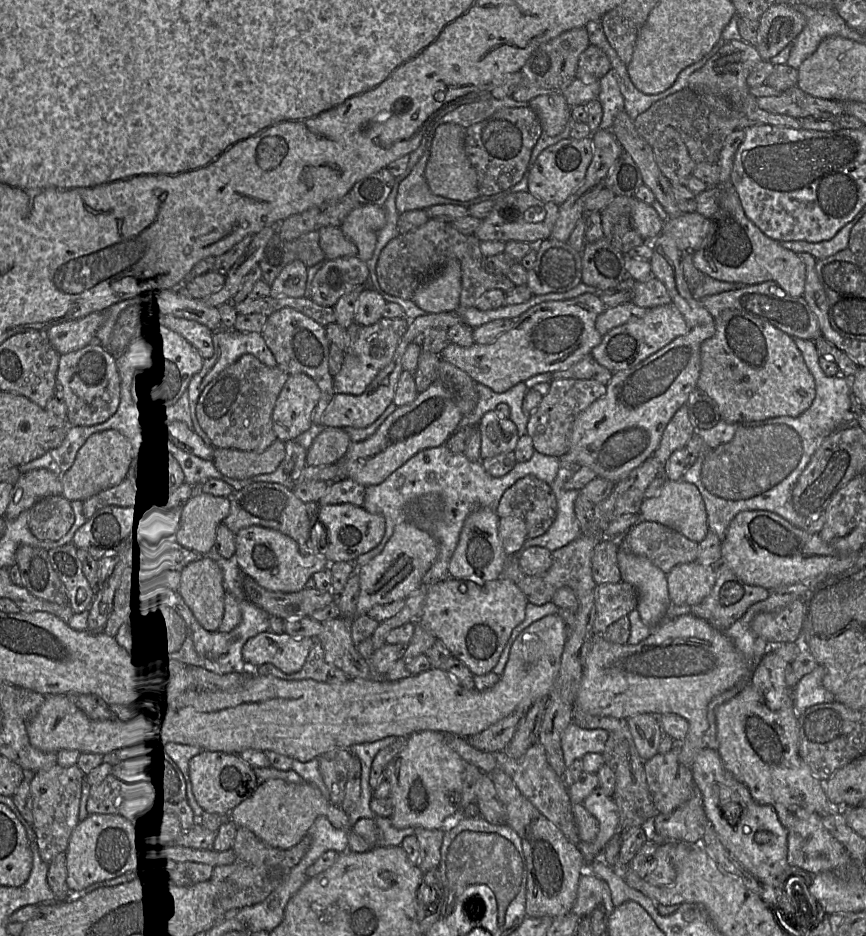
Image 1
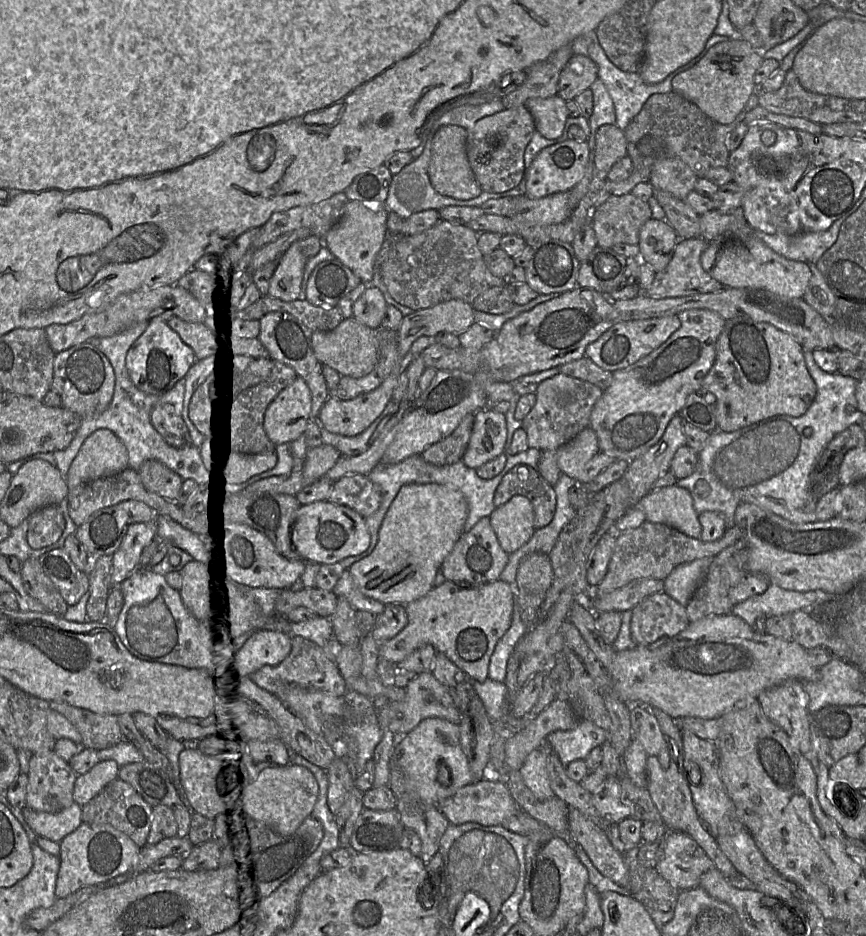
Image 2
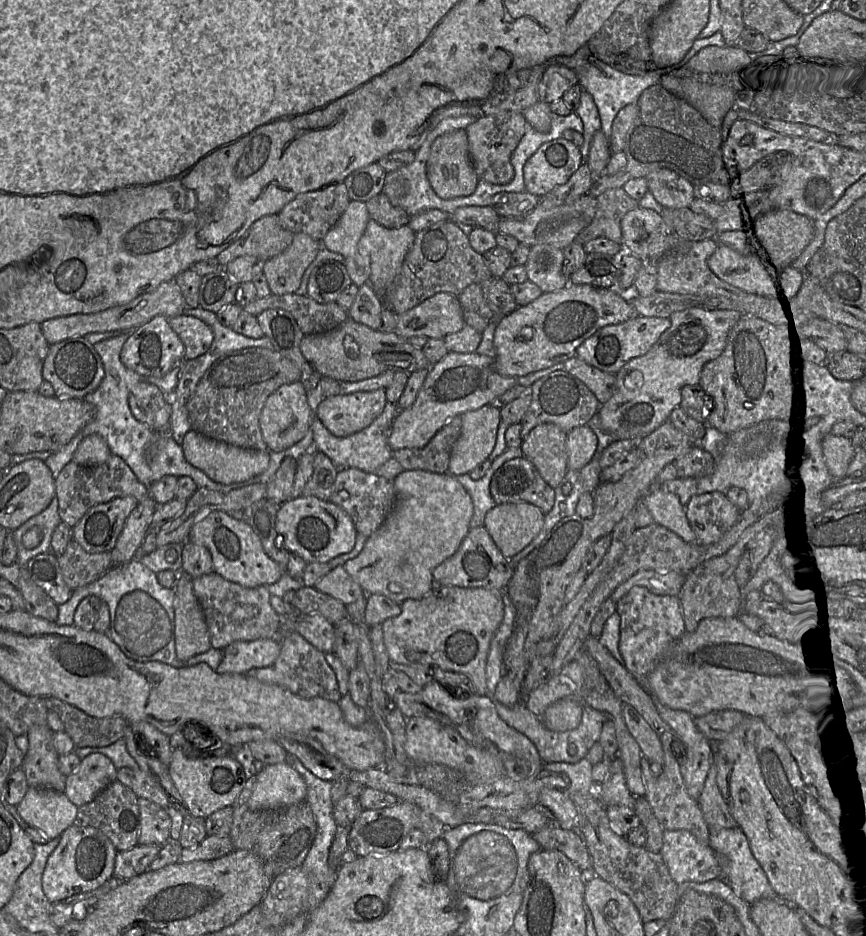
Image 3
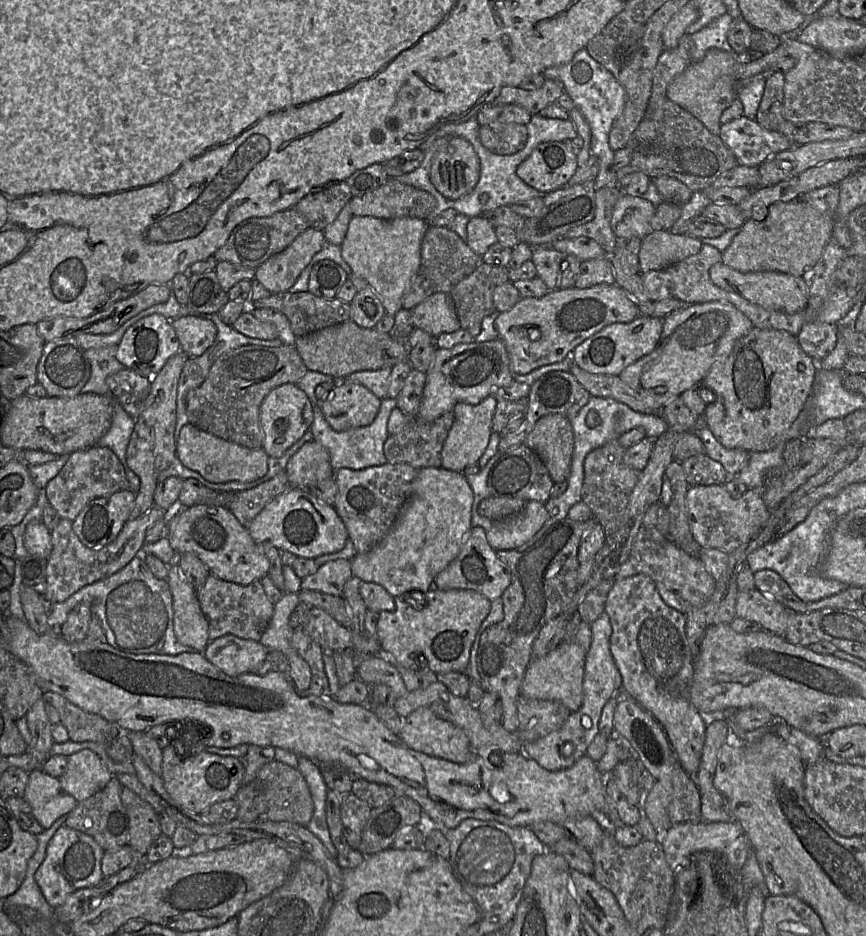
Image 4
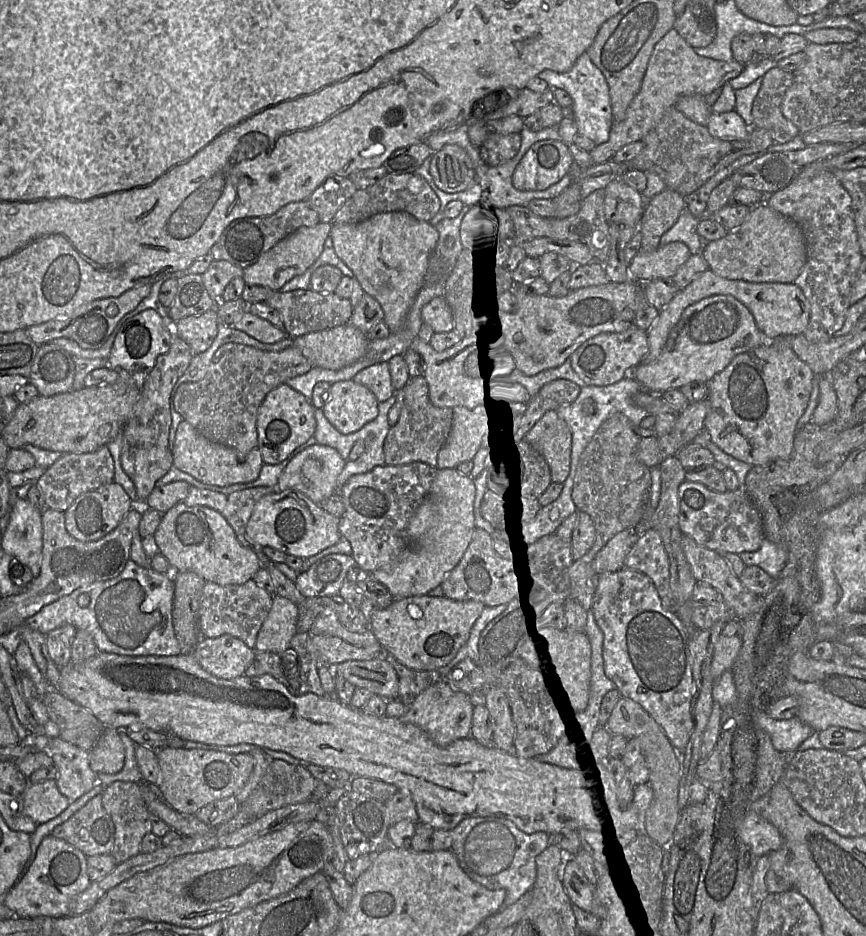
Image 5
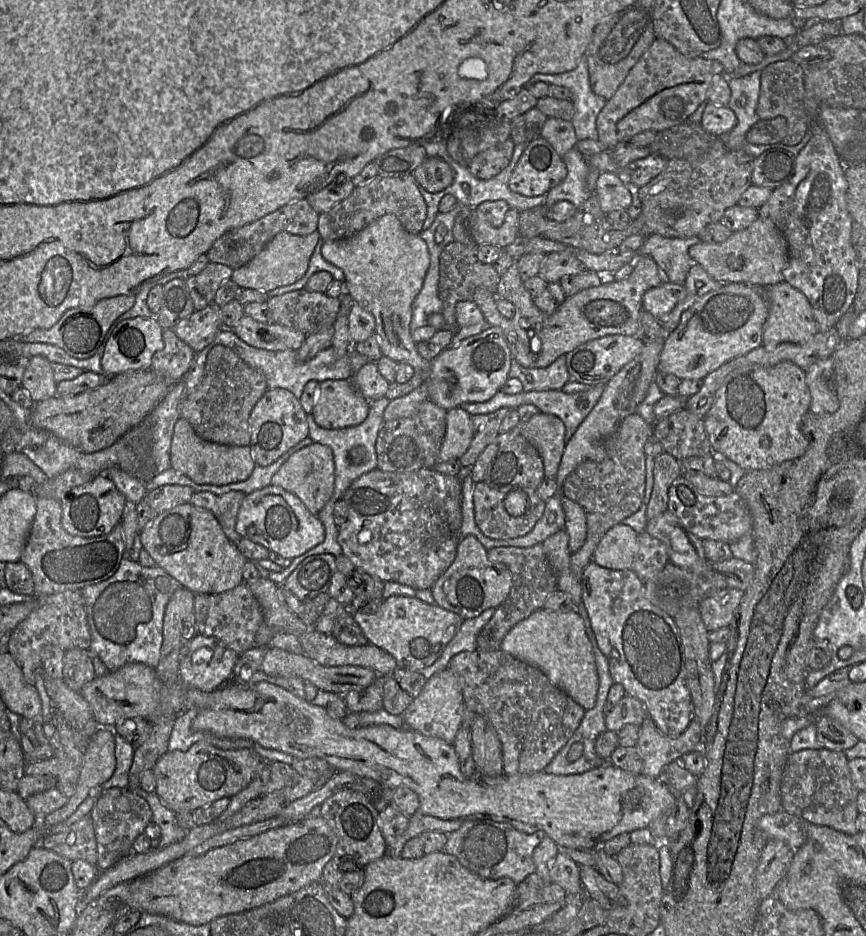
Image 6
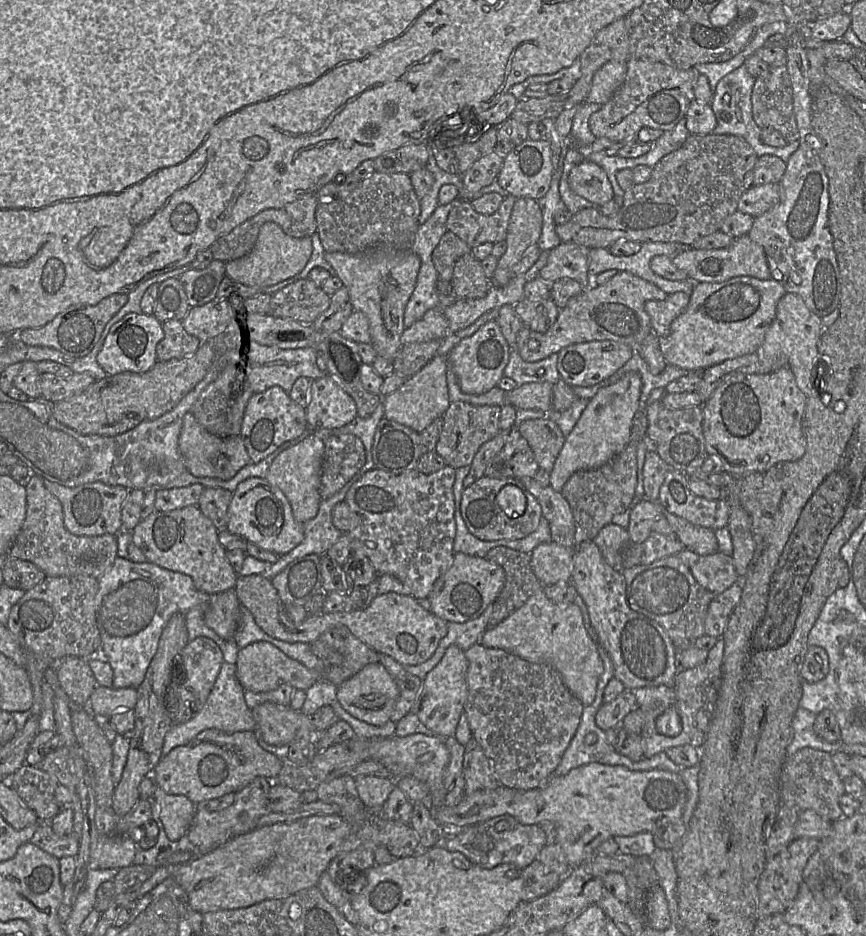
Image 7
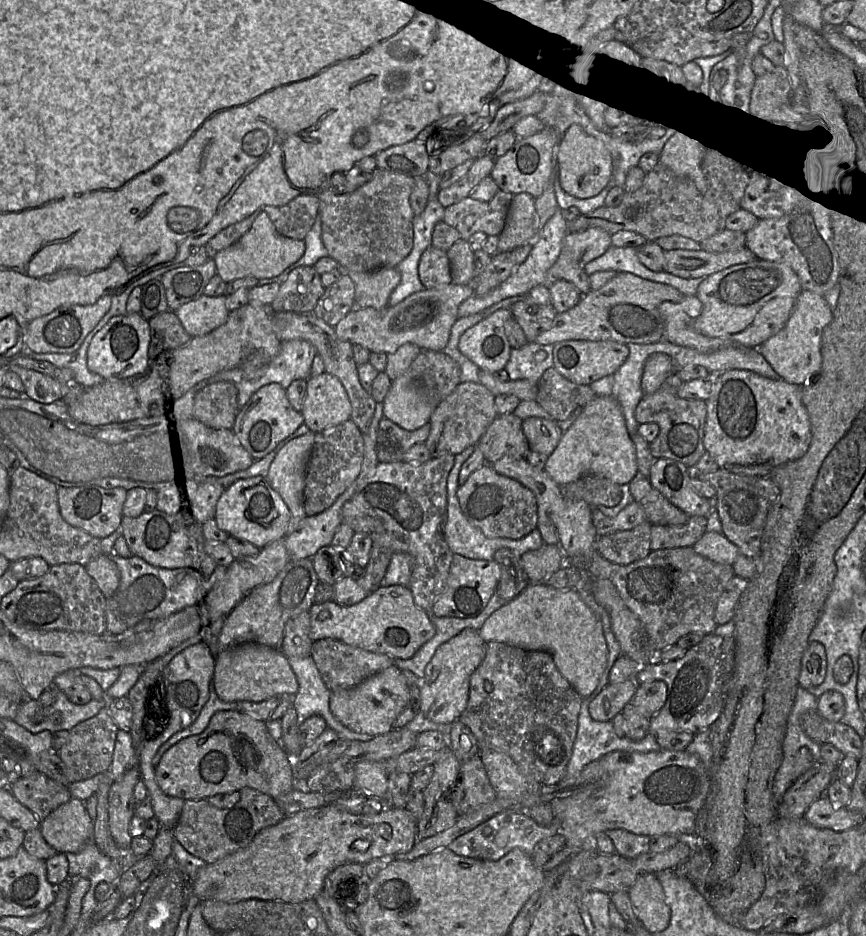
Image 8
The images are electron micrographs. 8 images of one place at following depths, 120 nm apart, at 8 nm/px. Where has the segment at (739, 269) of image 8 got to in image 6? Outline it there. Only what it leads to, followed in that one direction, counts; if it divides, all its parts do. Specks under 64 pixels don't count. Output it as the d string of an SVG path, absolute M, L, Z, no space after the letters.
M723 283L712 292L700 297L683 312L679 325L667 337L660 354L657 372L673 374L680 380L703 380L709 373L727 362L761 347L763 328L768 317L768 307L764 299L764 288L743 283Z

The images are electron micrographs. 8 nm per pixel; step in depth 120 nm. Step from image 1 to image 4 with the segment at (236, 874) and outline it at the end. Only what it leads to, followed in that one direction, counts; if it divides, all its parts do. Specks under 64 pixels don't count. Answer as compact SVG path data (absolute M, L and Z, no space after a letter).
M276 759L265 764L253 781L241 785L234 799L238 804L236 819L242 822L285 821L306 827L314 810L310 790L300 771Z

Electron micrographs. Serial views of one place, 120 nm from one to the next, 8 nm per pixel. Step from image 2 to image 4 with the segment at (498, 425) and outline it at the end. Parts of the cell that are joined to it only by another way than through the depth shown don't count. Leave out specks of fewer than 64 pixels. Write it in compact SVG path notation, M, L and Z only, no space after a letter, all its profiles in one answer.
M493 395L487 396L476 405L464 402L455 404L453 408L454 422L441 451L441 467L463 472L468 466L478 463L485 452L492 433L491 425L496 404L497 400Z

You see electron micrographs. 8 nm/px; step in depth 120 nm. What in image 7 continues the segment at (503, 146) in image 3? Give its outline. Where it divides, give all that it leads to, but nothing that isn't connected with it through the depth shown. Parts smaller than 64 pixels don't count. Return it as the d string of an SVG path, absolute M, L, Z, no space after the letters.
M492 151L476 160L462 175L459 199L472 201L483 187L494 181L504 162L504 157Z

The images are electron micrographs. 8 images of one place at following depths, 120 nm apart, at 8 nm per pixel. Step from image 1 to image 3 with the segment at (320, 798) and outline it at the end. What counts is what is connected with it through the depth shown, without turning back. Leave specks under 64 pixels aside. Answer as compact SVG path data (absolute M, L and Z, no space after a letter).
M289 763L270 764L255 775L248 806L251 810L283 808L305 801L306 796L304 779Z

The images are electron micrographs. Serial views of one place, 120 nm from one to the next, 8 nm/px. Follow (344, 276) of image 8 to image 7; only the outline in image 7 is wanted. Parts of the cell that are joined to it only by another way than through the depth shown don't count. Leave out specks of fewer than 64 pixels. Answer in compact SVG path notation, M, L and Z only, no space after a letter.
M342 286L331 295L328 309L317 317L313 326L320 332L340 332L343 324L353 311L354 308L348 290L345 286Z

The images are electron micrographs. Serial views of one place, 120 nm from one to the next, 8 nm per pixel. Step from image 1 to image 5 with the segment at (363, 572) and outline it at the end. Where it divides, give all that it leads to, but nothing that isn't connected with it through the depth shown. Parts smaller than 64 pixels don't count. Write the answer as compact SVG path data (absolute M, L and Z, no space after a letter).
M456 468L437 469L430 493L420 503L407 525L408 548L397 561L372 572L372 575L387 587L394 599L428 594L440 586L459 563L476 528L473 508L475 496L476 488L470 475L461 474Z

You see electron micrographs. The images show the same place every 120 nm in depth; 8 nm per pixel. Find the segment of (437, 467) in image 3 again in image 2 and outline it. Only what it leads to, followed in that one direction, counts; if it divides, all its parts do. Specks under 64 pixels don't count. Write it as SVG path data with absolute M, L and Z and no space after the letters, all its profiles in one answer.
M474 414L465 415L449 436L429 446L420 454L421 457L436 466L450 465L461 460L469 443L473 423Z

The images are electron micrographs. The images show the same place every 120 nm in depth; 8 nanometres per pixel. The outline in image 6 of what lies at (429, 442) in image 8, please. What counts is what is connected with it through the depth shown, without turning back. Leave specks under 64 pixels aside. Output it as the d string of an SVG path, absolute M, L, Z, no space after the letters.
M511 409L472 415L474 436L468 450L458 459L461 467L472 467L484 449L500 434L501 424Z

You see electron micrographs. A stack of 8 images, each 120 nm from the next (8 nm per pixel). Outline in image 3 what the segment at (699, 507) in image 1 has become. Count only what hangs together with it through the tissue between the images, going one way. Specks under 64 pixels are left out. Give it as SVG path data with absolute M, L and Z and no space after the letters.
M660 485L651 489L641 503L651 513L654 523L676 533L687 543L698 542L687 519L685 506L676 494L663 489Z

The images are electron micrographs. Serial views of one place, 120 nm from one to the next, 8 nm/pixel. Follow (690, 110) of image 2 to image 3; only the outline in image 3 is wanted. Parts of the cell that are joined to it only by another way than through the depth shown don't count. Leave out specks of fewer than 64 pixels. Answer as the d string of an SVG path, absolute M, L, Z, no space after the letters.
M661 84L647 88L638 101L639 115L628 134L624 154L626 166L614 175L603 174L594 181L589 193L598 197L610 189L621 188L626 182L667 168L689 181L693 186L711 181L714 174L725 168L721 129L711 126L686 101L668 92Z

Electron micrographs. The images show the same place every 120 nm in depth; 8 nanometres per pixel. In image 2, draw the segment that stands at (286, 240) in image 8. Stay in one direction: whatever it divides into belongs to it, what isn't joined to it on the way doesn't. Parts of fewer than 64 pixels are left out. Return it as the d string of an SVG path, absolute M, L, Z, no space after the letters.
M297 241L293 242L278 260L270 279L268 296L283 301L299 299L307 259L302 254Z

